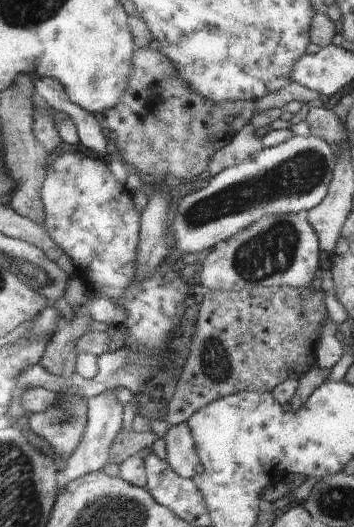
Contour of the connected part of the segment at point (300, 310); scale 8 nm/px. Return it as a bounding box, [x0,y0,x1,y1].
[165,286,327,426]

